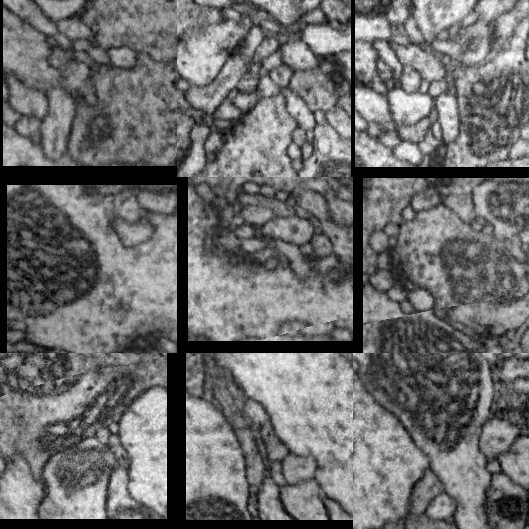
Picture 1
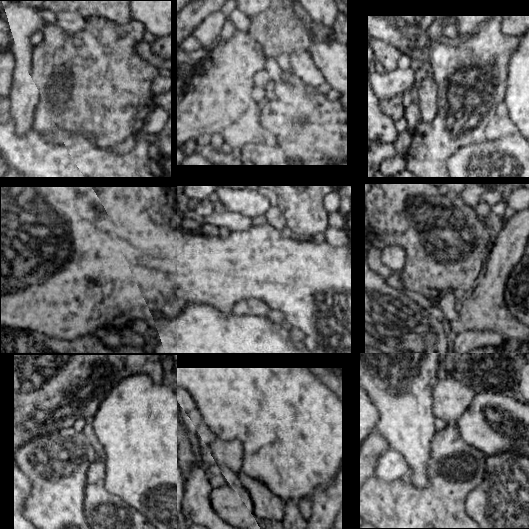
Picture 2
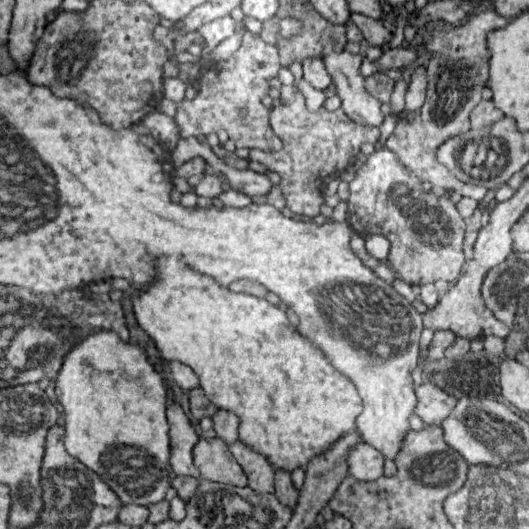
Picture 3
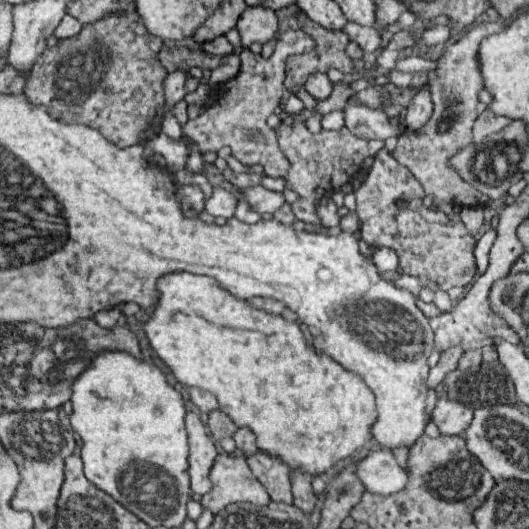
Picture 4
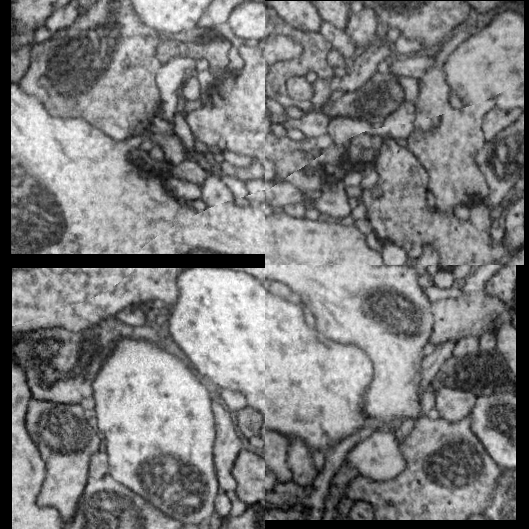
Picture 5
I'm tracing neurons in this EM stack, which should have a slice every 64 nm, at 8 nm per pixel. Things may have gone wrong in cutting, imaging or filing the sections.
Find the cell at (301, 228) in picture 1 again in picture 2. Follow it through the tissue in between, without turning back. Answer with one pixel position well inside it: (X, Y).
(249, 203)

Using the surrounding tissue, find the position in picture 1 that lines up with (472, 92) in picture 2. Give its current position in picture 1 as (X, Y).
(494, 113)

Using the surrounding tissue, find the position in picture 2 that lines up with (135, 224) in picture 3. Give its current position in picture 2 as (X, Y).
(140, 248)

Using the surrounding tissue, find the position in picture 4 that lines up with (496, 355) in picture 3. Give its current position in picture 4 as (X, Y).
(511, 362)

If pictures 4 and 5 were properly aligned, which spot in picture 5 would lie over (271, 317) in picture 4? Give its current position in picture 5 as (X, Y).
(273, 302)

